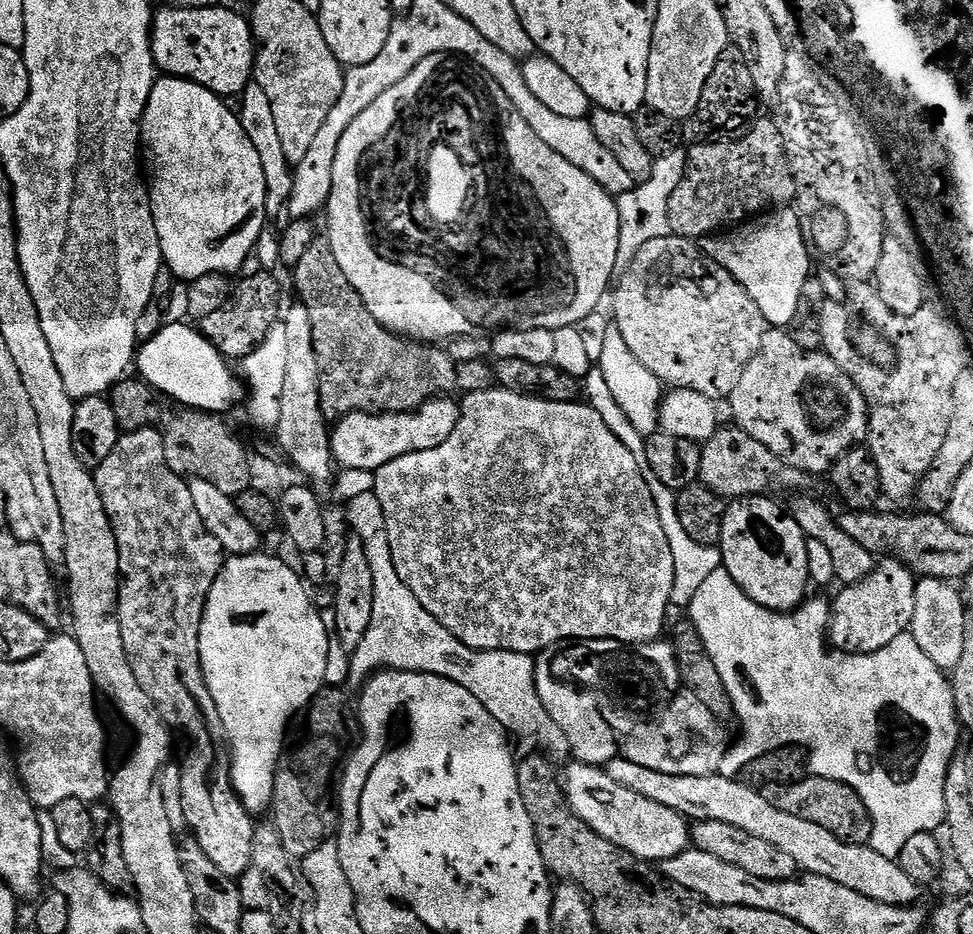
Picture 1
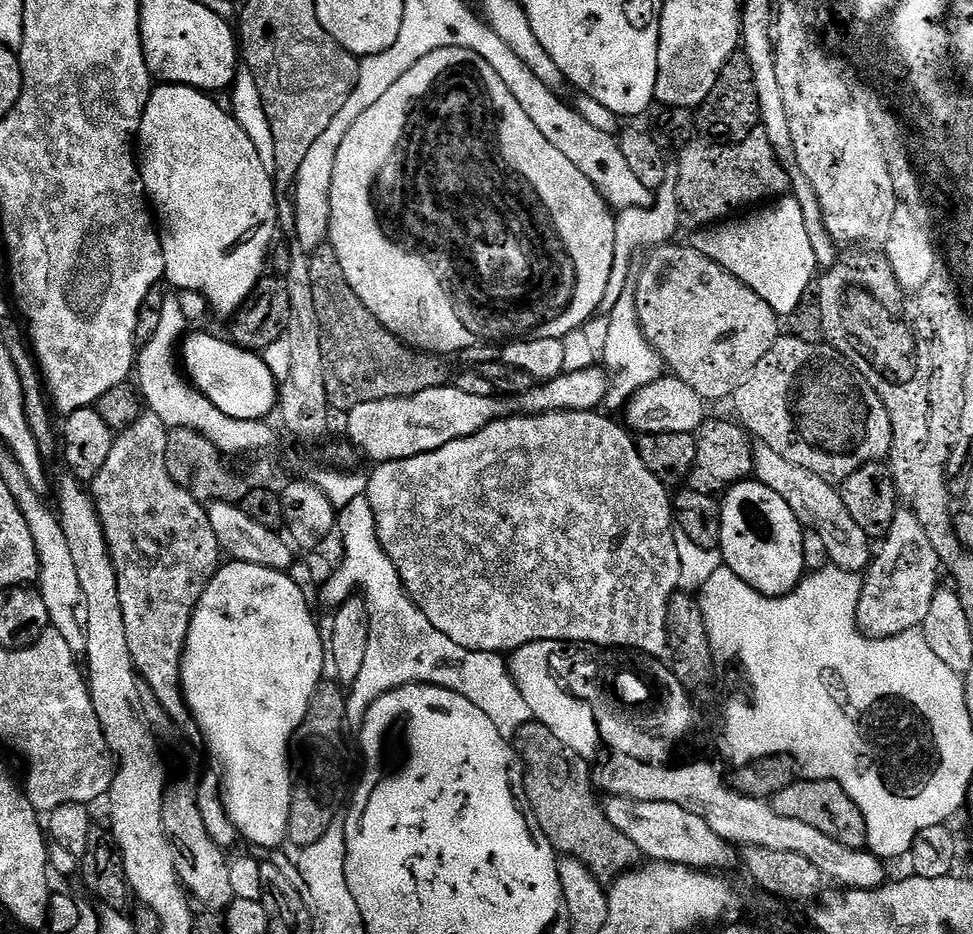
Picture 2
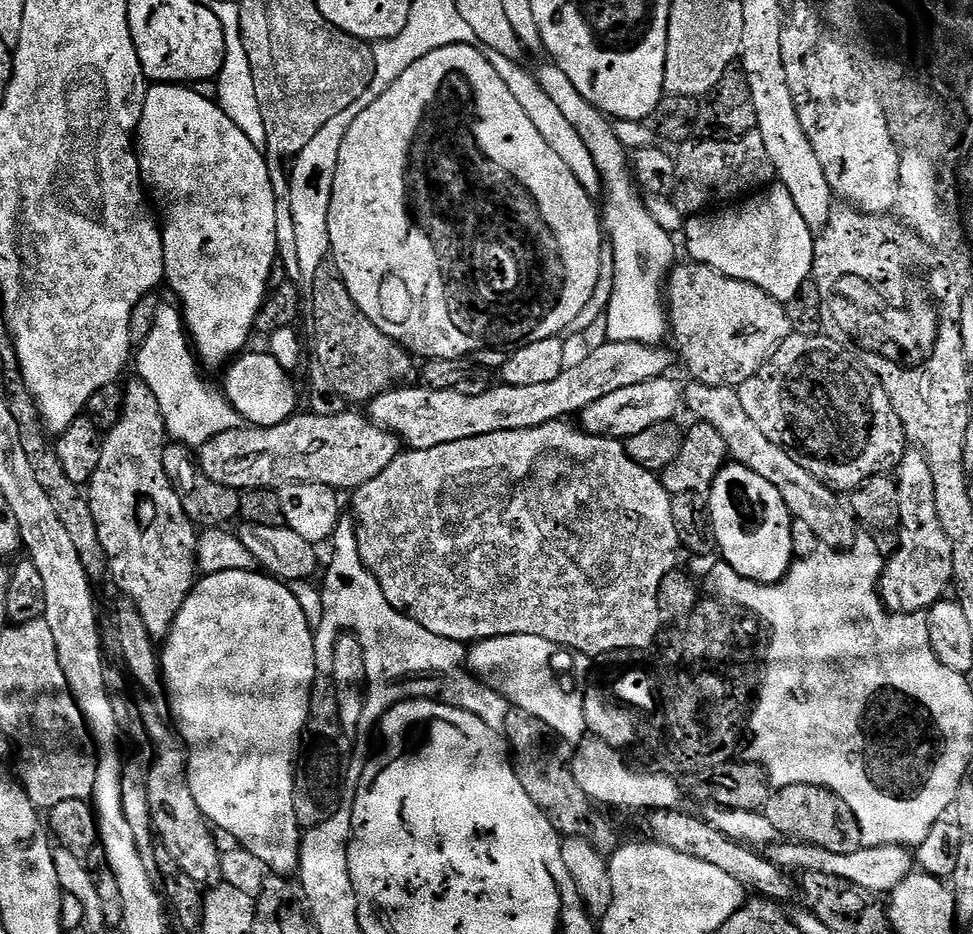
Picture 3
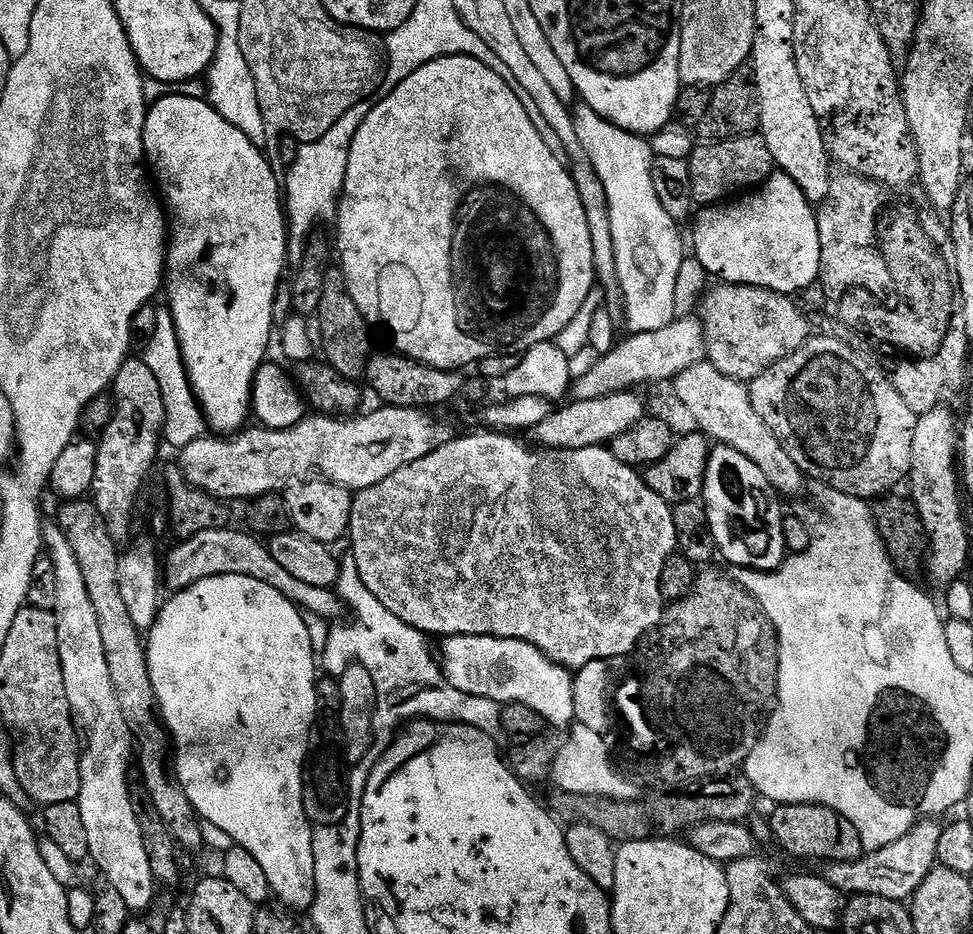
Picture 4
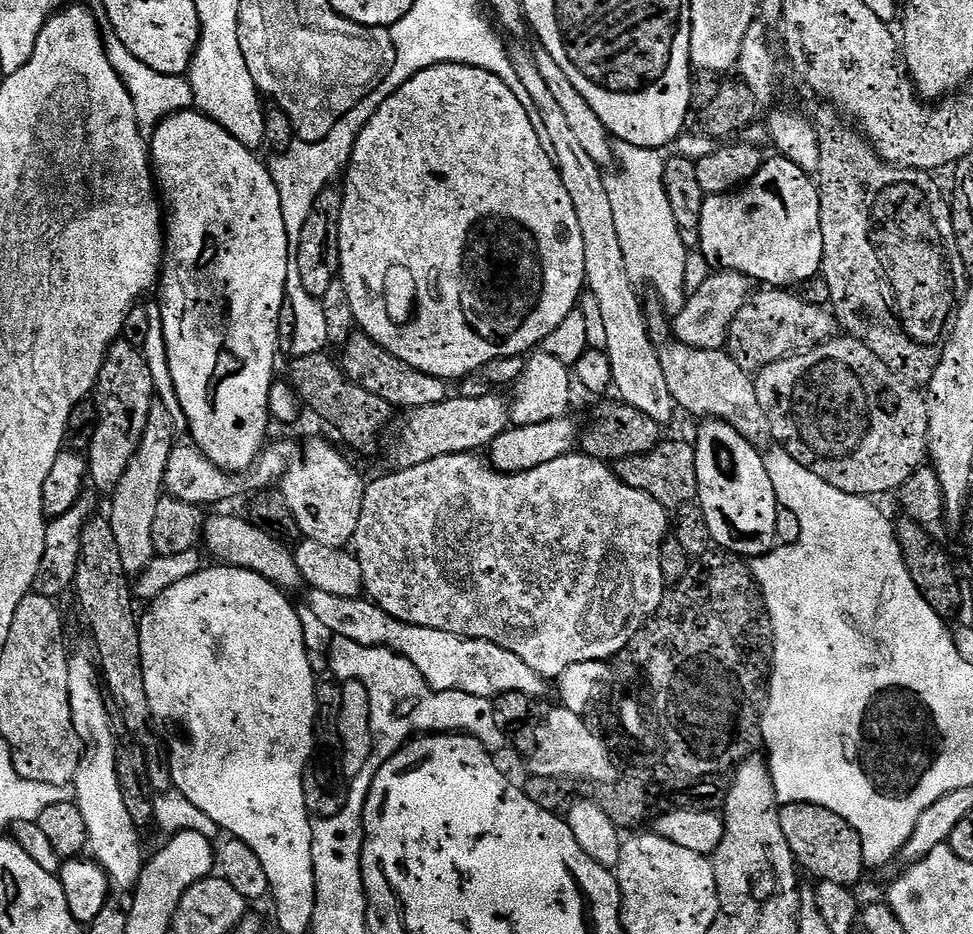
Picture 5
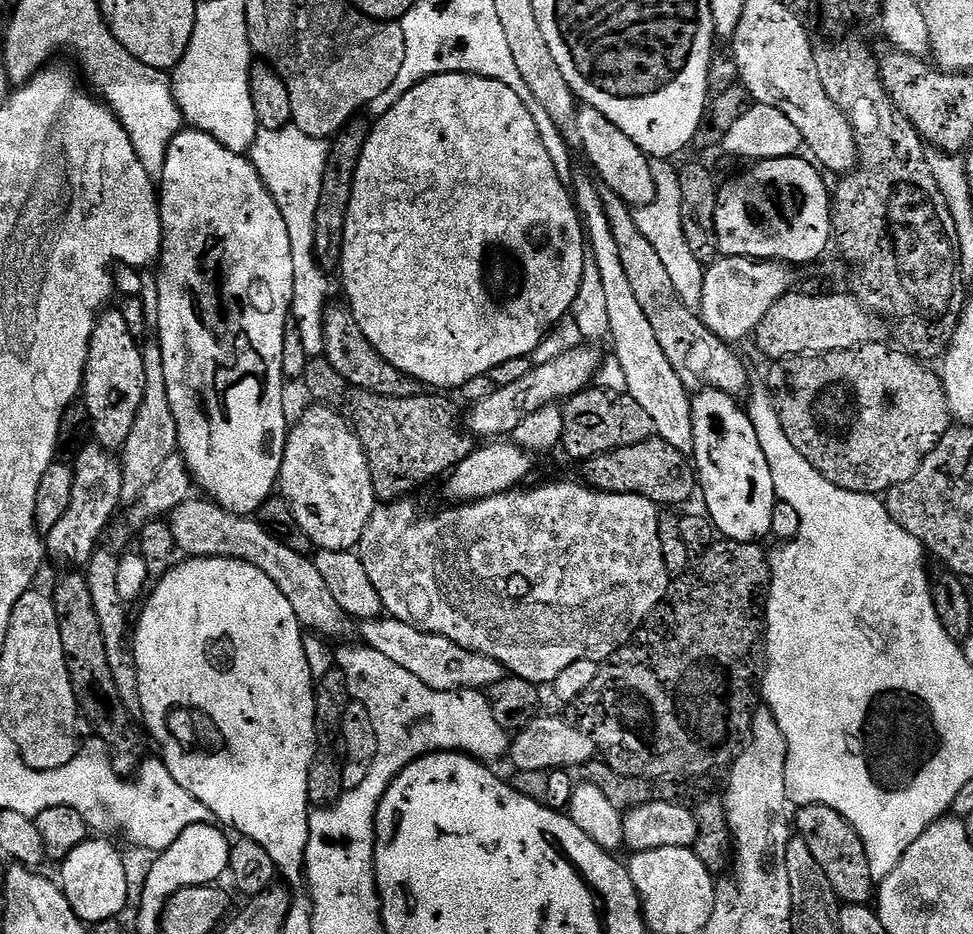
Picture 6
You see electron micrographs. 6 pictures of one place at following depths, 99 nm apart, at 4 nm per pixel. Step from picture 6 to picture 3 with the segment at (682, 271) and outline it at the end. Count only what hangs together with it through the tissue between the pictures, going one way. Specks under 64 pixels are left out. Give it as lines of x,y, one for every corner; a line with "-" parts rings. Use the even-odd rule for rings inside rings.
545,62
540,69
535,69
534,75
542,90
546,90
547,96
558,105
558,110
562,110
570,126
578,130
582,142
586,142
586,150
590,150
600,168
601,177
606,181
602,192
602,227
614,248
614,290
605,311
608,341
661,345
670,330
664,287
666,277
677,259
673,233
662,230
662,226
654,222
647,203
634,183
630,171
630,152
614,134
613,121
593,104
586,102
586,98
574,90
574,82
570,82
570,78
566,78
566,74
562,74
555,64

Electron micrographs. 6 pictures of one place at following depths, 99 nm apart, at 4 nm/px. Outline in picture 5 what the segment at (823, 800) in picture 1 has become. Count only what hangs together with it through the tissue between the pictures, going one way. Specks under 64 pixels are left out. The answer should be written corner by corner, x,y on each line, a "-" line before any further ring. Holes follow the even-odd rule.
785,804
780,810
780,821
782,834
786,834
786,842
790,842
797,865
817,876
817,881
856,886
863,878
866,873
864,847
860,835
850,822
846,822
846,818
838,818
838,814
834,814
834,810
826,810
826,806

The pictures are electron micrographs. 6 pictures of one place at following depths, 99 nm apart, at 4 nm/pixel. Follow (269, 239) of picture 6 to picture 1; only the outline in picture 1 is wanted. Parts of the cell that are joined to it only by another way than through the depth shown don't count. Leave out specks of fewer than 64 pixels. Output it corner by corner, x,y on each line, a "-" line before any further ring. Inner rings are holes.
165,75
157,79
156,85
150,90
150,98
146,102
144,117
140,123
140,138
142,141
142,156
146,161
146,168
152,171
150,176
150,195
152,197
152,213
156,219
158,238
162,246
164,264
167,271
180,282
191,282
202,278
204,275
216,273
229,274
236,272
248,260
248,255
256,248
260,235
264,232
265,226
269,223
270,217
266,210
266,174
262,170
262,158
258,158
258,150
254,150
254,142
246,138
246,130
242,130
242,122
235,111
227,108
221,97
215,96
210,90
206,90
200,84
192,80
179,80
176,76

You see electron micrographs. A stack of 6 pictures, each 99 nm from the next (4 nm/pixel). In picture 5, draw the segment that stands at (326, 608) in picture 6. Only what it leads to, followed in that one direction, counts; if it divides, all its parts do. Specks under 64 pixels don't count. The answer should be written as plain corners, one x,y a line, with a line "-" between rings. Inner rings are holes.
209,515
204,522
202,544
203,546
205,544
220,559
217,561
221,565
250,570
254,574
266,578
281,590
301,587
304,584
293,549
287,543
276,540
270,534
258,530
243,515

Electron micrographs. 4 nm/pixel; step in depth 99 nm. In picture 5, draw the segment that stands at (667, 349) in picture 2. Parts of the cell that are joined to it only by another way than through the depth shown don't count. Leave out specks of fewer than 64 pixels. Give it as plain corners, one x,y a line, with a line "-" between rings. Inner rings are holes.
776,286
760,291
742,306
742,310
738,310
728,331
726,345
728,355
749,374
755,374
788,356
808,352
837,335
836,317
827,307
810,306
810,302
802,302
795,291
781,290

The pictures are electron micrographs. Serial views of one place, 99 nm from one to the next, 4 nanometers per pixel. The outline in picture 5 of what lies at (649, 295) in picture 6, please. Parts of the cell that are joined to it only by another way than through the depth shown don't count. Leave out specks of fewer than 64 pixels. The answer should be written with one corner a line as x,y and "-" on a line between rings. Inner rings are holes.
645,299
643,306
648,332
652,335
653,344
659,346
662,374
666,374
666,386
670,386
677,409
684,411
685,408
690,415
699,418
725,420
734,426
734,430
738,430
738,434
742,434
742,438
757,446
763,445
763,440
767,441
770,436
768,419
758,402
756,381
749,372
742,370
742,366
738,366
727,351
718,348
702,350
670,338
670,316
667,316
669,313
659,299

